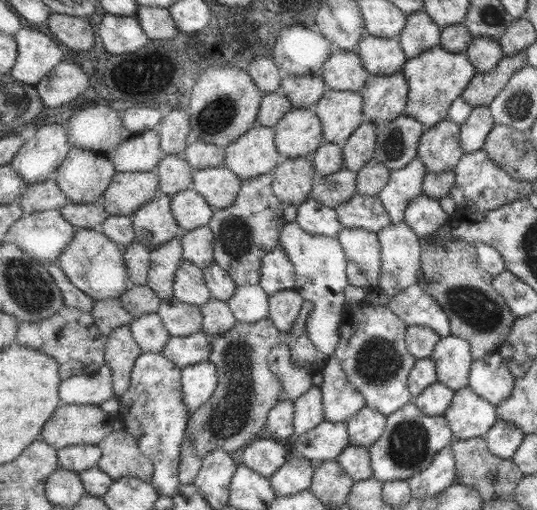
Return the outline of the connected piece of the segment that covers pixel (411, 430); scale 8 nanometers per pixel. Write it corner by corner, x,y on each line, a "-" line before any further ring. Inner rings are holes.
414,401
406,404
401,410
388,416
386,433
370,446
374,477
383,483
413,478
427,470
437,454
449,446
454,437
454,430
444,415
423,414

